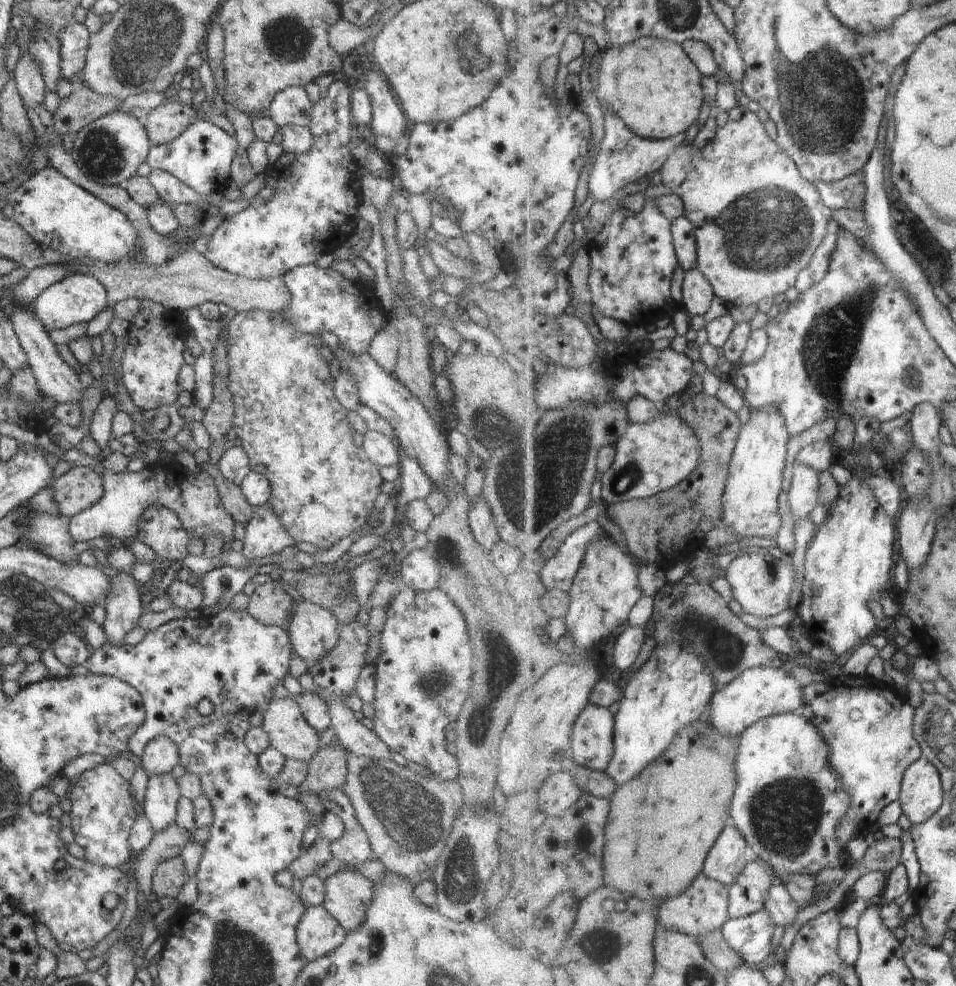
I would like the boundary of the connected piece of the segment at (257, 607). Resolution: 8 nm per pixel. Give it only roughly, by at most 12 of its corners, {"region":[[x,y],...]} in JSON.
{"region":[[276,582],[260,584],[247,612],[287,630],[294,600]]}

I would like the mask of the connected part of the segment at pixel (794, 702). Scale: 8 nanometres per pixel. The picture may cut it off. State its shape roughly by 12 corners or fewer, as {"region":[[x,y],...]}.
{"region":[[784,668],[744,672],[714,696],[710,722],[741,738],[800,712],[804,688]]}

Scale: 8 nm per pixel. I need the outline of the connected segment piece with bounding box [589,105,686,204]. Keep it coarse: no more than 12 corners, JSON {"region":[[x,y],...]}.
{"region":[[603,105],[591,196],[606,204],[661,171],[686,134],[644,139]]}

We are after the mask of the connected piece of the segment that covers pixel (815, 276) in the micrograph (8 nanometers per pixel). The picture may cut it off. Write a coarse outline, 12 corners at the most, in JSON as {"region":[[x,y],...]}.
{"region":[[834,219],[813,264],[797,279],[800,293],[830,275],[842,230]]}

